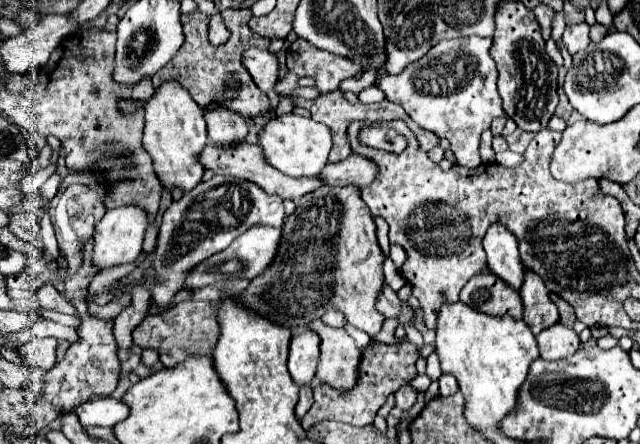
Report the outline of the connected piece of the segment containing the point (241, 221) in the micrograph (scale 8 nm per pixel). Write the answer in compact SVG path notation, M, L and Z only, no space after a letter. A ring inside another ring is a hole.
M214 175L210 181L196 185L164 213L160 225L162 237L158 235L152 259L152 267L156 271L156 285L152 289L154 305L158 309L168 309L174 295L186 289L186 277L196 265L214 253L224 251L238 235L254 225L280 227L282 213L284 205L278 195L268 195L264 189L244 179L224 179L224 175ZM224 201L230 201L230 205L222 207Z

